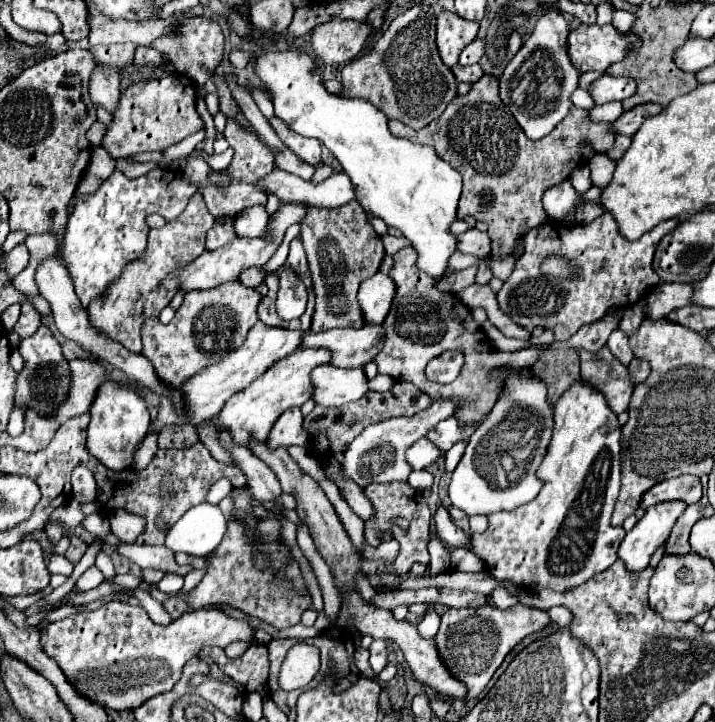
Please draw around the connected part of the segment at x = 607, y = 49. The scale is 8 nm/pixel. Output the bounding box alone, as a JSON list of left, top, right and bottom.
[568,25,642,73]

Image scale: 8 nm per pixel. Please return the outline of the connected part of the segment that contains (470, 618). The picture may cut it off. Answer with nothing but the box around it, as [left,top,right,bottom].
[434,605,550,699]

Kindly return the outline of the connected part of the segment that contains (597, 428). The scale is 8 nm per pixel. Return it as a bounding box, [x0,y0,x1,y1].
[472,379,624,591]

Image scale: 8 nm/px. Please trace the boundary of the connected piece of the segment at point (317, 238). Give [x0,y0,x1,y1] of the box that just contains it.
[302,201,386,331]

